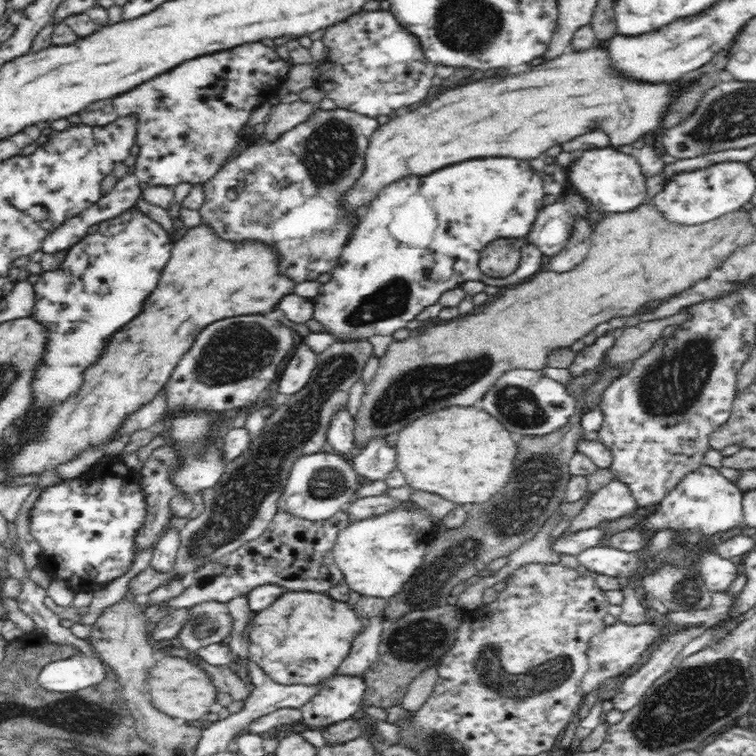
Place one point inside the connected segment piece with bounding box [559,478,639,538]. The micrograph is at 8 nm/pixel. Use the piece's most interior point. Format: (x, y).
(613, 501)

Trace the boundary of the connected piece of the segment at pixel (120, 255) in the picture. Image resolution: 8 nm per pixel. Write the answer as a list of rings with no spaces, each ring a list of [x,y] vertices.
[[[126,210],[117,217],[99,224],[98,230],[87,234],[68,250],[65,262],[58,269],[46,271],[35,284],[37,304],[32,313],[50,327],[50,350],[40,366],[34,396],[38,402],[54,404],[60,396],[68,396],[80,380],[80,368],[92,362],[100,340],[116,328],[132,320],[140,312],[144,296],[152,292],[160,268],[170,258],[171,233],[160,223],[138,210]]]

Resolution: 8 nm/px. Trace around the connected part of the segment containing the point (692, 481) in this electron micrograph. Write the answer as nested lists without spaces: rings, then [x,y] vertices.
[[[704,464],[698,470],[684,476],[682,483],[660,502],[656,512],[646,518],[643,528],[654,533],[664,528],[684,529],[687,533],[676,542],[694,544],[702,536],[710,536],[718,531],[727,531],[744,525],[743,493],[736,484],[725,478],[719,469]]]

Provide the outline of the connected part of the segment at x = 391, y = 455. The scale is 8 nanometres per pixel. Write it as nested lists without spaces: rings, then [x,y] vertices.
[[[386,436],[370,437],[362,450],[362,455],[354,457],[353,469],[368,480],[386,480],[390,472],[398,469],[396,448],[388,442]]]

